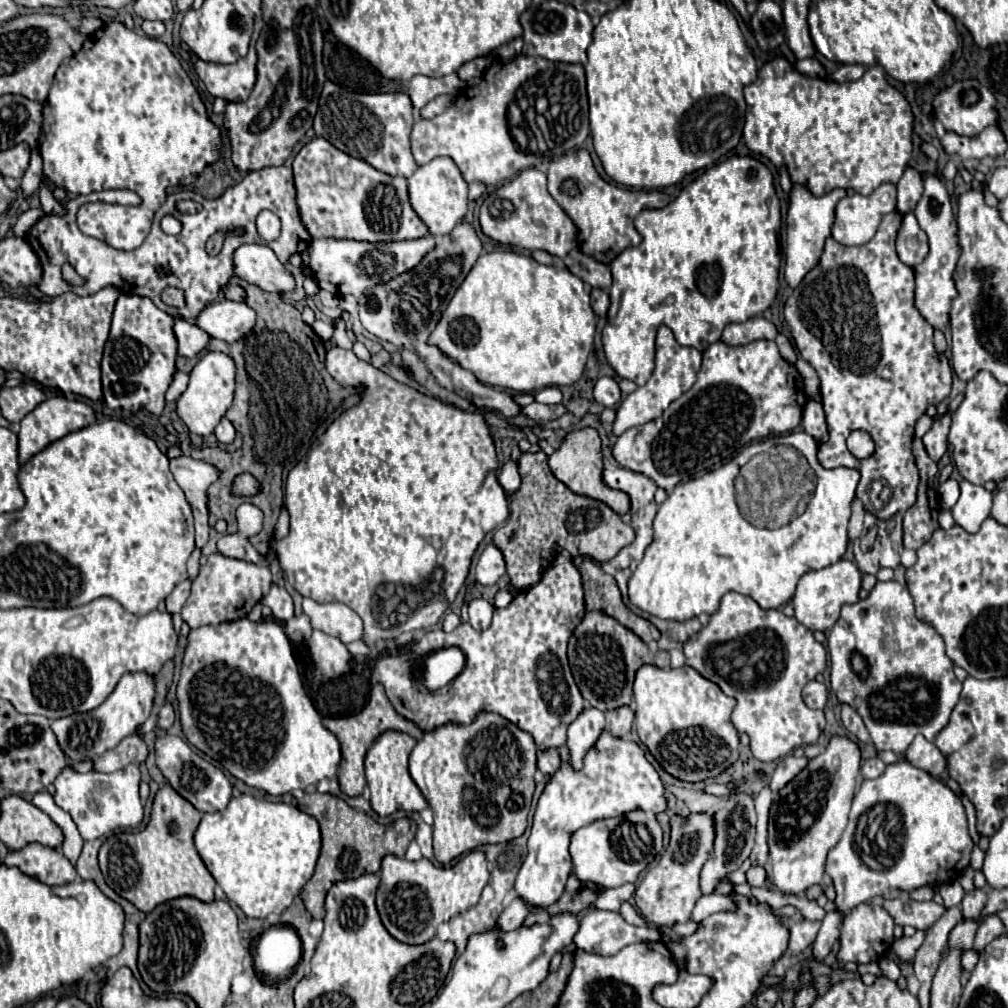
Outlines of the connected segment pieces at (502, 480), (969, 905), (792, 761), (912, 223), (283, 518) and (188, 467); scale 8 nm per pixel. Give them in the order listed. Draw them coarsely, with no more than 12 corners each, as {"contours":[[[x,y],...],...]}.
{"contours":[[[507,460],[501,466],[499,484],[507,496],[521,484],[517,464]],[[983,890],[967,892],[961,902],[965,918],[981,914],[987,894]],[[785,756],[771,776],[771,790],[781,790],[809,758]],[[905,214],[897,236],[901,262],[913,268],[929,244],[913,214]],[[282,507],[275,525],[274,537],[279,540],[289,533],[289,514]],[[181,456],[171,472],[195,516],[195,546],[209,540],[205,490],[221,476],[209,462]]]}

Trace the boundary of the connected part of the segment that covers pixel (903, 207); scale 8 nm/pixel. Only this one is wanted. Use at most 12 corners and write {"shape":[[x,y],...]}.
{"shape":[[907,168],[897,182],[897,212],[913,212],[923,192],[921,176]]}

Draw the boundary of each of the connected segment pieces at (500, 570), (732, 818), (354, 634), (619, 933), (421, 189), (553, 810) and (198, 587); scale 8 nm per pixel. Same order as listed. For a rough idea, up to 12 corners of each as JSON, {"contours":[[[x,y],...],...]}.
{"contours":[[[489,544],[477,562],[477,582],[493,586],[505,574],[503,554]],[[731,794],[715,814],[715,850],[701,870],[713,894],[755,846],[753,798]],[[303,598],[311,628],[359,640],[361,618],[341,602]],[[591,908],[573,942],[613,956],[635,942],[657,942],[657,930],[631,926],[617,912]],[[451,158],[419,166],[411,206],[433,236],[467,212],[467,182]],[[605,730],[575,772],[567,746],[539,798],[515,894],[561,898],[577,828],[665,810],[635,742]],[[215,552],[181,616],[191,630],[239,620],[271,590],[267,566]]]}

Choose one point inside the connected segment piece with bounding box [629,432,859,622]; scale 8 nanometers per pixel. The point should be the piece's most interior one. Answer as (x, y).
(703, 547)

